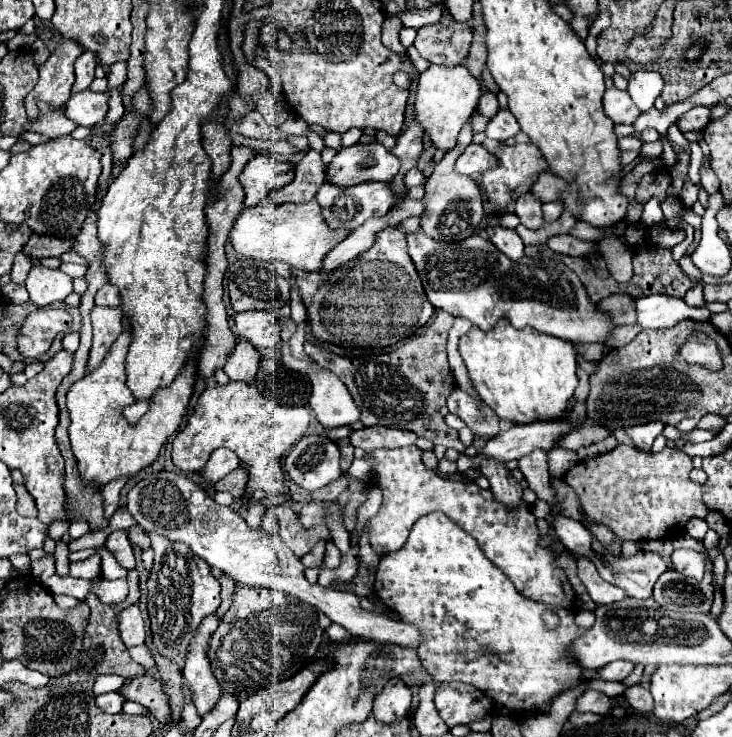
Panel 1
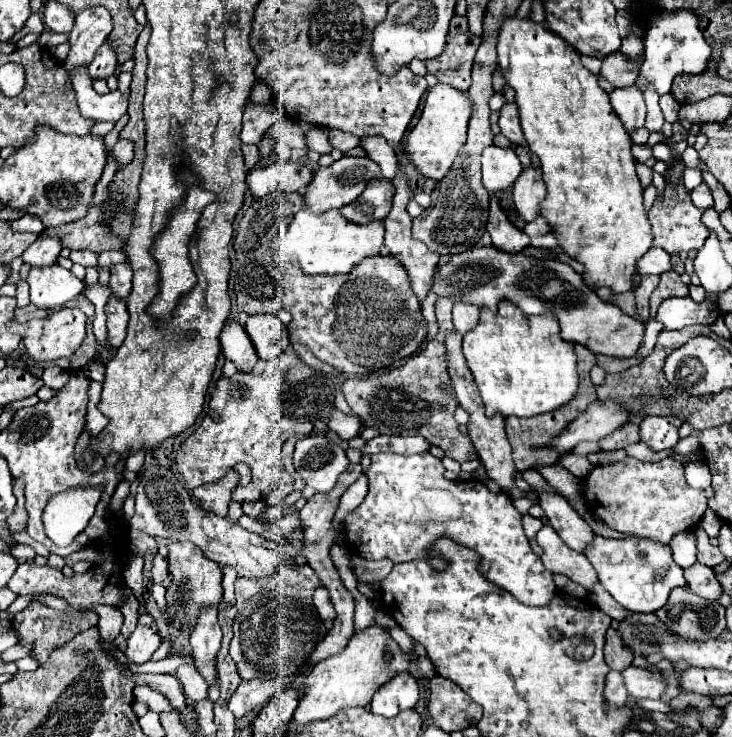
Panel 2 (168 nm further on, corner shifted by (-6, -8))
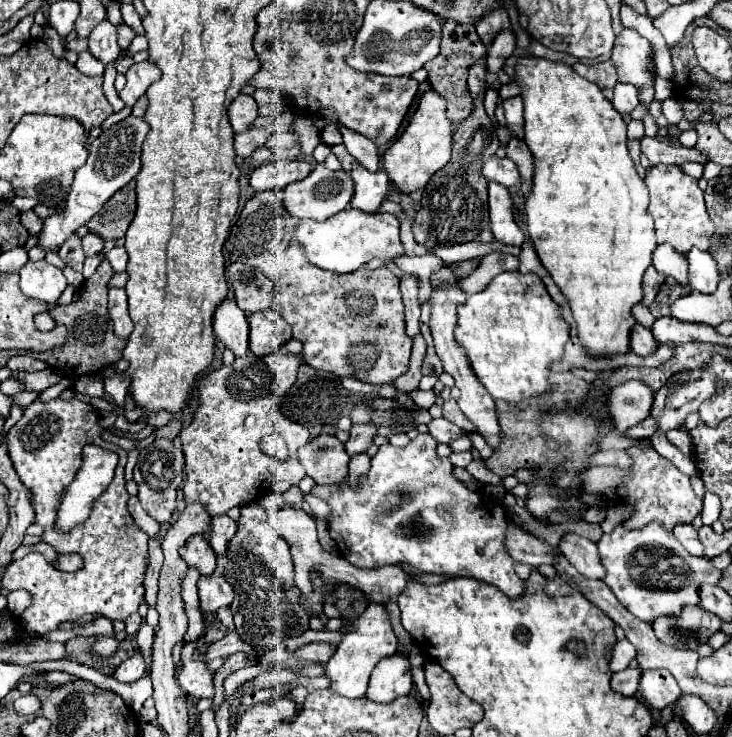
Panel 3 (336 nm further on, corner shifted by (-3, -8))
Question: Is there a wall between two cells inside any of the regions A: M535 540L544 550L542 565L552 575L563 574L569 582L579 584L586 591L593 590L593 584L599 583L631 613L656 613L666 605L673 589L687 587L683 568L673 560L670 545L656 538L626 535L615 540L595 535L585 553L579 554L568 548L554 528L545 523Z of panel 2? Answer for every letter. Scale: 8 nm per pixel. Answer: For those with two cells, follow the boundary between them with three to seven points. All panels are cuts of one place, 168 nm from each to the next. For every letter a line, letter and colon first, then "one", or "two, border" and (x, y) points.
A: two, border (585, 553), (585, 557), (593, 567), (599, 582)

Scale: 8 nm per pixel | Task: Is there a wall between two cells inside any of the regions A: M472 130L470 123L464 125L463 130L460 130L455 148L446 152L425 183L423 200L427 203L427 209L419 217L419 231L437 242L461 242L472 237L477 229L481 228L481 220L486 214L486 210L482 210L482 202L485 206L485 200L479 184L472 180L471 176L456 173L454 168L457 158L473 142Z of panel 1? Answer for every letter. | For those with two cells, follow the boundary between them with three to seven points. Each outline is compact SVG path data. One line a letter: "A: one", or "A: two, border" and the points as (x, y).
A: one

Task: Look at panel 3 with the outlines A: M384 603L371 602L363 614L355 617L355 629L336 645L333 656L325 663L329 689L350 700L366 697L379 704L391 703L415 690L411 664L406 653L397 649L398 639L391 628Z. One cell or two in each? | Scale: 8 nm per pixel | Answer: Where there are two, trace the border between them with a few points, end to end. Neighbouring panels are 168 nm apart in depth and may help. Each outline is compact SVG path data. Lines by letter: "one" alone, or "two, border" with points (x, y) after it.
A: two, border (397, 651), (388, 657), (383, 657), (370, 671), (365, 690), (366, 696)

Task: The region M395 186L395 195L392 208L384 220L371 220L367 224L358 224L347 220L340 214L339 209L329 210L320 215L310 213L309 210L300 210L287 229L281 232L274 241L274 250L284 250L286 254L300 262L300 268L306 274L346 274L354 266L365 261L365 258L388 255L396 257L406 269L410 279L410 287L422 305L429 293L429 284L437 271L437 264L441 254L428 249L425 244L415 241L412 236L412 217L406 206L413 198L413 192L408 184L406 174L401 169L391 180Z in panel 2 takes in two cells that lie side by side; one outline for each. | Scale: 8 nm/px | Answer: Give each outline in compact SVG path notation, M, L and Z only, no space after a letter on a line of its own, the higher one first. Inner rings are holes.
M401 169L397 171L395 178L391 180L395 186L395 195L392 203L392 208L383 220L385 226L385 241L381 248L381 255L388 255L396 257L397 262L400 262L406 269L406 273L410 279L410 287L418 299L418 303L422 305L424 299L429 293L429 284L431 279L437 271L437 264L441 254L428 249L425 244L420 241L415 241L412 236L412 217L408 214L406 206L410 199L413 198L413 192L408 184L406 174Z
M339 209L329 210L320 215L300 210L287 229L274 241L274 250L284 250L286 254L300 262L300 268L306 274L346 274L365 258L381 255L385 241L383 220L371 220L367 224L358 224L347 220Z

